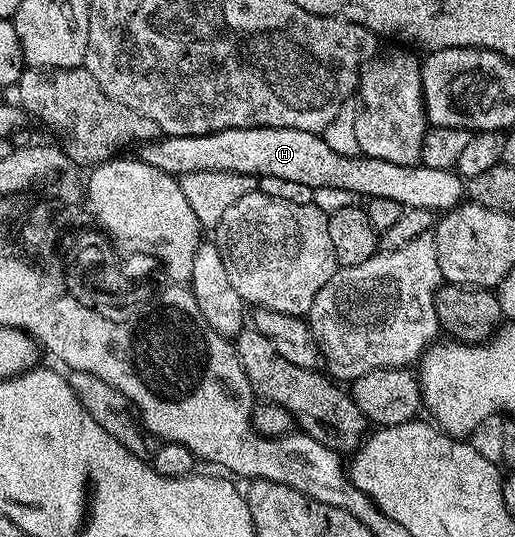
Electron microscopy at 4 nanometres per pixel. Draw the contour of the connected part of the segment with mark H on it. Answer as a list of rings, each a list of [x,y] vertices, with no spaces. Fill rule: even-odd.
[[[244,127],[243,129],[223,129],[210,135],[192,135],[179,137],[165,135],[157,137],[154,143],[149,143],[139,153],[139,159],[147,165],[159,169],[163,173],[180,177],[196,171],[222,171],[223,173],[239,173],[252,175],[257,179],[263,177],[284,177],[286,181],[296,181],[314,189],[326,187],[329,191],[350,191],[353,195],[365,195],[366,200],[375,197],[387,197],[390,201],[399,201],[404,209],[414,207],[434,213],[452,211],[460,206],[467,195],[467,183],[453,169],[431,169],[424,165],[395,165],[389,161],[339,155],[331,145],[316,131],[303,129],[287,129],[286,127]]]

